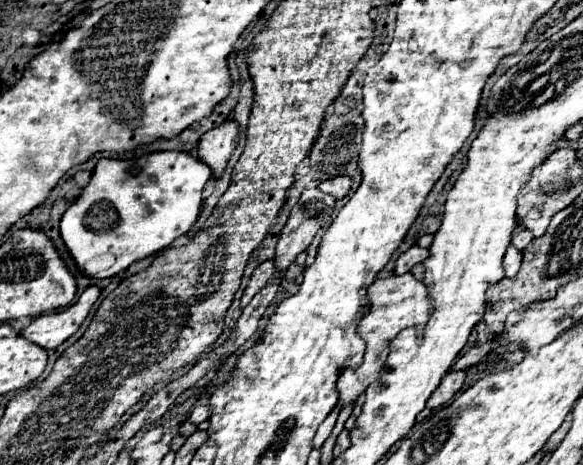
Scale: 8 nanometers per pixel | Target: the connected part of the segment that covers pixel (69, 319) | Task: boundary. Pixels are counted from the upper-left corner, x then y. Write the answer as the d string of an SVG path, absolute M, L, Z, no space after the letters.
M89 285L79 295L79 299L73 305L69 305L65 311L35 317L35 321L33 321L35 335L31 335L31 323L21 329L21 335L25 339L29 339L31 343L41 345L43 349L55 349L79 329L79 325L85 321L89 309L97 301L97 297L99 297L99 287Z

